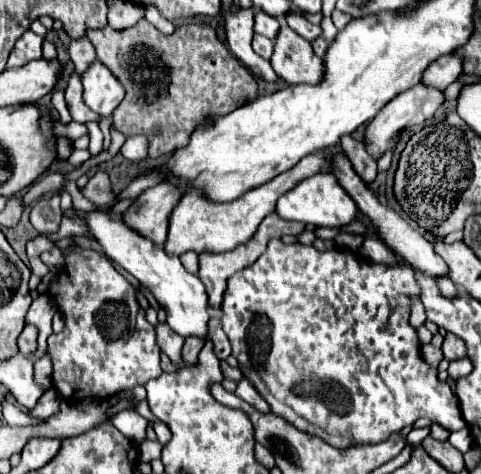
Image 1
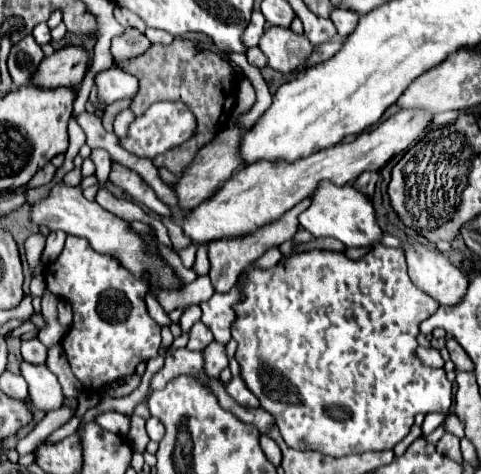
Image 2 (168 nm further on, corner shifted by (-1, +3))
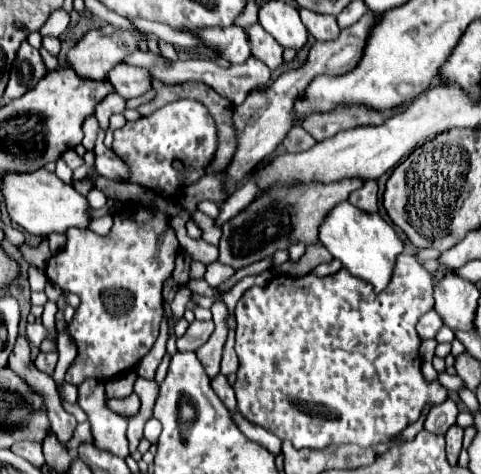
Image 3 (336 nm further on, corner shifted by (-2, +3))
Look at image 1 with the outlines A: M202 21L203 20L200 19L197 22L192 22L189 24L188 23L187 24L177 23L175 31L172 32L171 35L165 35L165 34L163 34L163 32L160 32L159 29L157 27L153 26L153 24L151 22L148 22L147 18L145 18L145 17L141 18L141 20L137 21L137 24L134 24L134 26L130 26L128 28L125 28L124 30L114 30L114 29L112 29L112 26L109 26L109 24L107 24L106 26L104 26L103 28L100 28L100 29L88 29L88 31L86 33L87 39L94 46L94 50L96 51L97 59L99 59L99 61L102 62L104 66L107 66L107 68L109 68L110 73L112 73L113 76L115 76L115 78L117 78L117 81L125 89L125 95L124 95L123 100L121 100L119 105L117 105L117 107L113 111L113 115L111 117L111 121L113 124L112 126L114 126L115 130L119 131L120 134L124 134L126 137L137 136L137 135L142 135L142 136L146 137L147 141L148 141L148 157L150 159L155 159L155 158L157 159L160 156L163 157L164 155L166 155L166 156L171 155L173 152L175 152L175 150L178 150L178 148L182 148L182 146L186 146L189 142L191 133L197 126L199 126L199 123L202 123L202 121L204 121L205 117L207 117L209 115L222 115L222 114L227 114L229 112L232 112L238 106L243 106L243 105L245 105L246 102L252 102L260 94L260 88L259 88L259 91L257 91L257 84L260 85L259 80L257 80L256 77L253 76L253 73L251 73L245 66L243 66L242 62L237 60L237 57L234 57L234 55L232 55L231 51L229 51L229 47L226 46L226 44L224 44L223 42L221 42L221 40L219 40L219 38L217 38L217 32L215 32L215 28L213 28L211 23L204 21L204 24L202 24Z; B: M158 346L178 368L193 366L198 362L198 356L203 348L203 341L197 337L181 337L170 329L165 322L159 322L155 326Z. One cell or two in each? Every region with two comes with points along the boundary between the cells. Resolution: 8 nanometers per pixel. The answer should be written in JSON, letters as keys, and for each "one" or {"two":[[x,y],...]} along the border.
{"A":"one","B":{"two":[[184,337],[180,357],[186,364]]}}

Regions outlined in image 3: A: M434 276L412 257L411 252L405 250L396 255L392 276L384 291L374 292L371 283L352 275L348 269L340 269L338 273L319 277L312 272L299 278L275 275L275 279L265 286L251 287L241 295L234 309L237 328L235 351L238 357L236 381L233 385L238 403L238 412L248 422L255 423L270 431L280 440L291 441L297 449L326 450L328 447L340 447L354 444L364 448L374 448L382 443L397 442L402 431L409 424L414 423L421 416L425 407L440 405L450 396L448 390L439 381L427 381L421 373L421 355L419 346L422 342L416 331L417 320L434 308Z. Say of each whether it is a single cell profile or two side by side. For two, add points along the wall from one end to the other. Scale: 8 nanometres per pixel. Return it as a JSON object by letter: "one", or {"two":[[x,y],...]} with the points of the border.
{"A":"one"}

